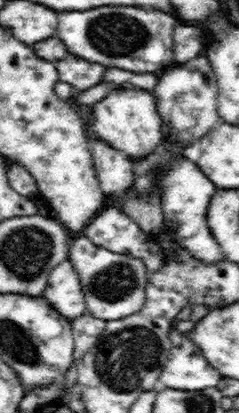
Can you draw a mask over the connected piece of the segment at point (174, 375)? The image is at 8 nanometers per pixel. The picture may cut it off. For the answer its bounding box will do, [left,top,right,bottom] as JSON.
[160,327,223,391]

